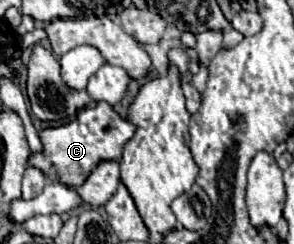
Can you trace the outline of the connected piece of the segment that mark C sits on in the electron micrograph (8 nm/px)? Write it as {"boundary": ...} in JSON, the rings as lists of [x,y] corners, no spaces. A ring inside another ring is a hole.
{"boundary":[[[97,102],[95,108],[83,108],[79,116],[63,126],[45,128],[39,132],[43,152],[31,152],[27,158],[27,166],[39,168],[49,180],[79,186],[87,180],[87,176],[97,168],[97,164],[105,160],[121,160],[123,146],[135,134],[135,126],[121,118],[107,102]]]}

